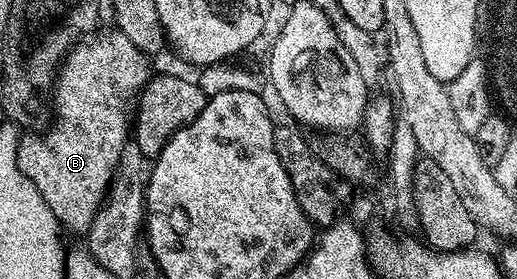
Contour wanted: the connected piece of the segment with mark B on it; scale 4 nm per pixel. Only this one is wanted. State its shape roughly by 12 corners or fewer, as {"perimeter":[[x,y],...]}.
{"perimeter":[[119,30],[64,57],[18,166],[87,233],[149,57]]}

